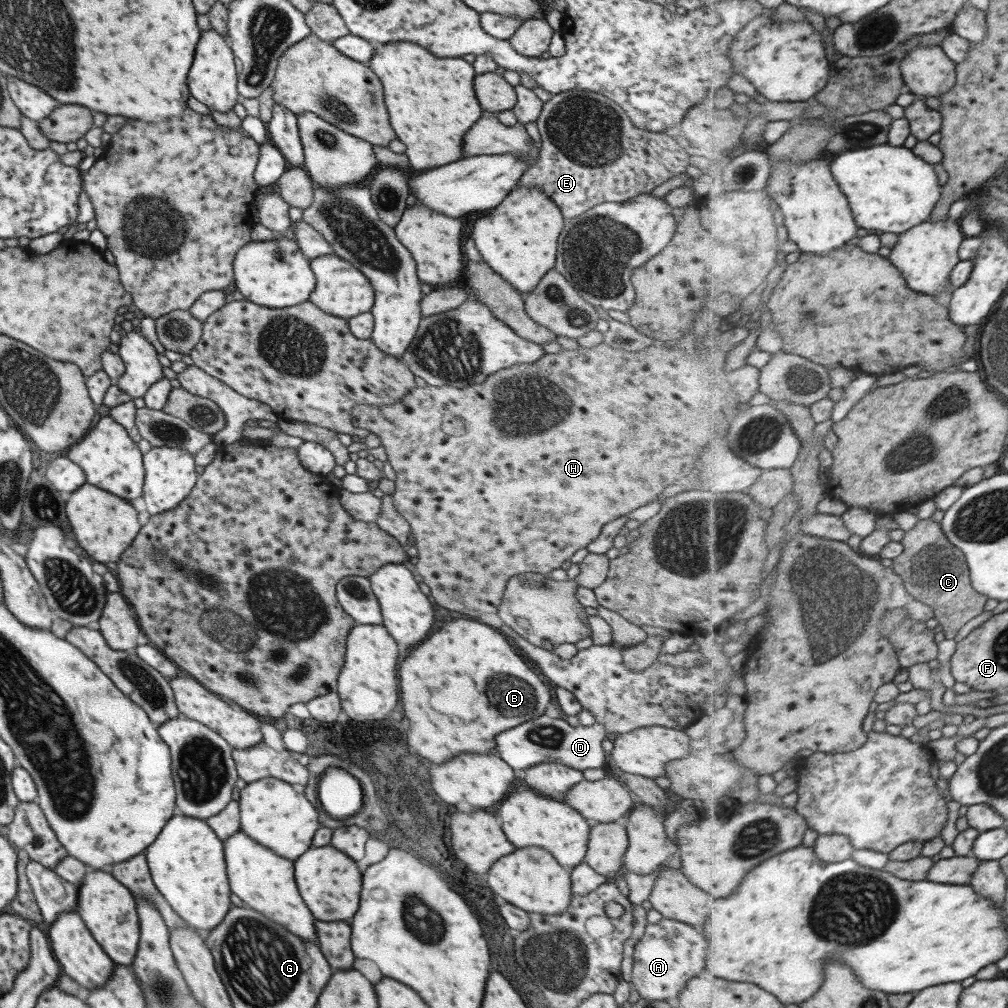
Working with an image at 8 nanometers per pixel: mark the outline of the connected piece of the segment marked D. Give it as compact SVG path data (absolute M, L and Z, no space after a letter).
M543 714L522 722L512 729L503 730L503 734L495 736L495 748L499 758L512 769L525 770L543 761L559 761L561 764L575 770L585 768L606 769L607 754L601 748L602 740L608 738L604 726L593 723L591 726L570 726L563 719L549 718Z

